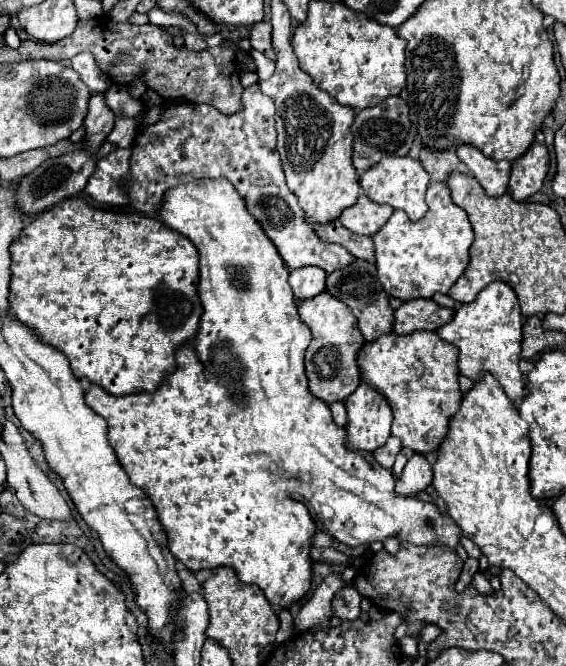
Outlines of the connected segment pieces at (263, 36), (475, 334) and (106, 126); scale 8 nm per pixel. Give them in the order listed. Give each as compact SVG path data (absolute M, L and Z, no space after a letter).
M262 20L262 22L252 24L252 26L250 26L250 36L248 36L248 40L250 40L252 48L264 52L266 56L270 56L270 58L274 60L274 56L272 56L272 46L270 46L270 22Z
M504 280L488 284L474 302L460 304L454 310L454 318L440 326L436 334L458 348L460 374L478 380L484 372L490 372L512 400L522 400L526 396L524 376L518 372L522 314L514 290L508 288Z
M96 92L90 96L88 104L84 126L86 126L86 140L90 152L96 152L96 148L106 140L106 136L114 126L114 112L106 106L104 96L106 96L104 92Z

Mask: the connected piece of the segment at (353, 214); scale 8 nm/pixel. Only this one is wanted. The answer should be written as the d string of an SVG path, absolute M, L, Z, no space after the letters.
M362 194L354 206L346 208L340 214L340 222L356 234L374 236L388 222L392 212L394 212L392 206L376 204L376 202L368 200L368 196Z

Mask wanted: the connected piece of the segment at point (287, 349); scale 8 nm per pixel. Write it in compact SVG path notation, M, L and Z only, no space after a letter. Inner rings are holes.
M200 178L200 180L194 180L190 184L180 184L176 188L170 188L164 194L164 200L162 200L156 216L172 230L182 232L200 252L198 296L200 296L204 312L200 316L198 334L190 342L182 344L176 350L176 370L172 374L164 376L164 380L160 382L156 392L134 392L128 396L114 396L96 384L90 384L84 398L86 398L86 404L96 414L100 414L102 418L108 420L108 442L114 448L116 458L118 458L120 466L126 470L130 482L134 486L142 488L146 492L146 496L152 500L156 514L158 514L158 522L162 524L164 534L168 538L168 548L170 548L172 556L178 558L186 568L190 568L194 572L202 570L202 568L218 568L222 564L230 566L236 570L236 574L240 574L242 582L260 586L264 596L272 604L276 604L278 608L288 608L292 602L300 600L310 588L312 560L310 560L308 552L310 552L310 538L316 532L316 528L320 528L322 532L328 532L332 538L336 538L338 542L342 542L350 548L360 546L360 544L370 544L370 542L384 542L390 536L396 536L400 544L410 542L416 546L456 548L460 542L460 530L456 530L456 524L452 524L452 520L446 514L442 514L438 510L438 506L432 502L424 502L420 498L410 498L410 496L398 496L394 492L396 480L392 476L392 470L378 464L372 454L348 452L344 448L344 428L336 428L332 414L330 414L330 408L324 406L324 402L320 402L318 398L314 398L308 392L306 374L304 374L304 352L310 344L310 328L298 316L296 302L294 302L294 296L292 296L292 290L288 284L288 268L286 268L284 260L280 258L278 250L268 240L268 236L262 232L262 226L258 224L258 220L248 212L246 200L236 192L236 188L226 178ZM218 344L228 346L230 356L234 354L234 358L232 358L234 362L218 362L222 358L218 354Z

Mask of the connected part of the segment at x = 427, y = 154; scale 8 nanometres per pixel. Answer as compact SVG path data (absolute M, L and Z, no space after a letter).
M422 146L422 150L420 150L420 162L422 162L424 170L430 174L430 178L436 180L436 182L444 182L448 178L448 174L454 172L454 170L470 174L466 164L462 164L460 158L456 156L456 146L446 148L442 152L436 152L432 148Z

